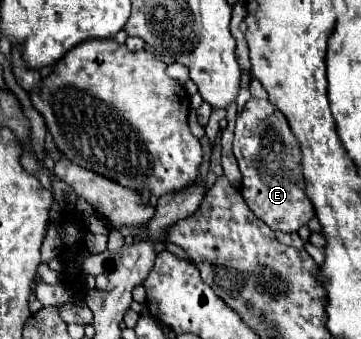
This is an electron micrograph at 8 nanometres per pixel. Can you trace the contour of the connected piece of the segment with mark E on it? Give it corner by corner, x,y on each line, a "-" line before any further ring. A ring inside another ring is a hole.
251,97
237,115
233,155
239,163
243,181
241,195
249,209
271,229
297,231
315,215
305,195
305,179
301,173
301,149
291,133
283,113
267,99

